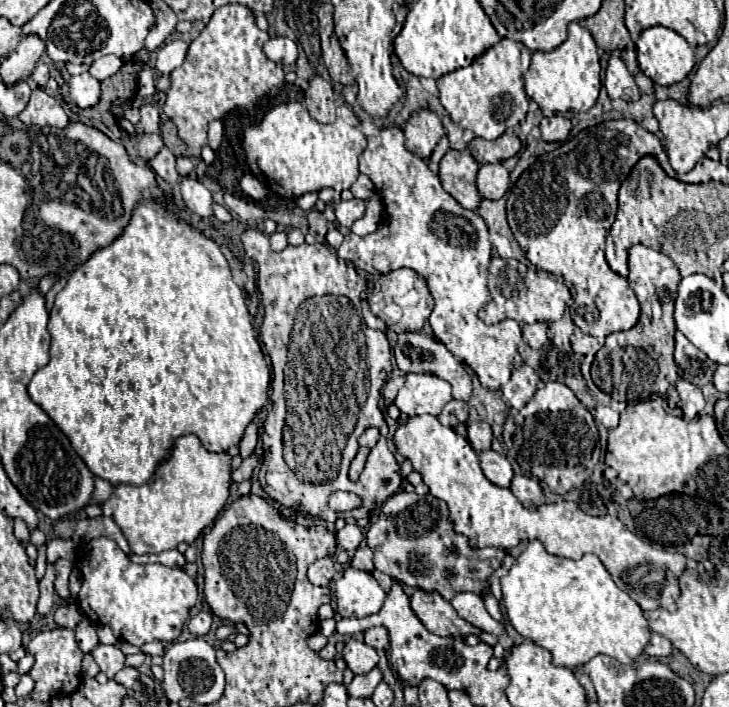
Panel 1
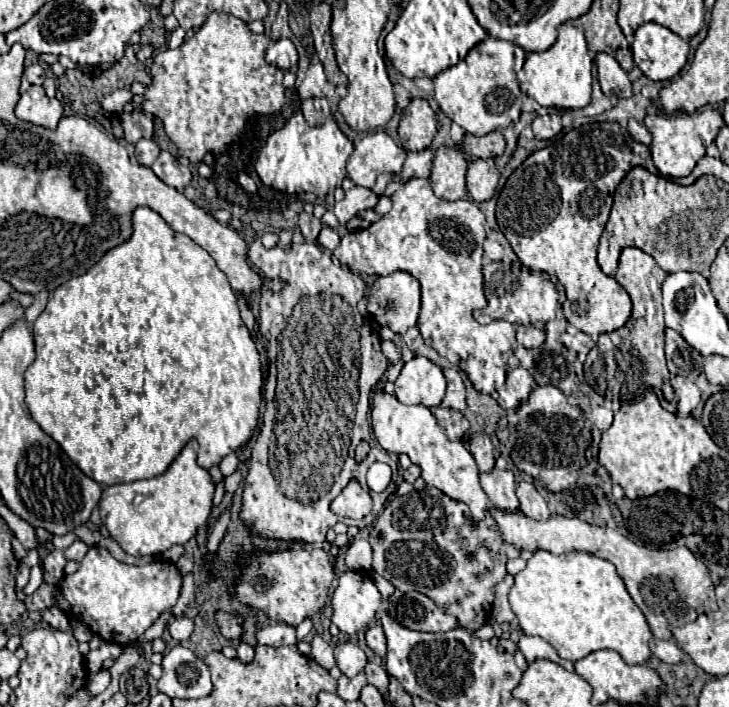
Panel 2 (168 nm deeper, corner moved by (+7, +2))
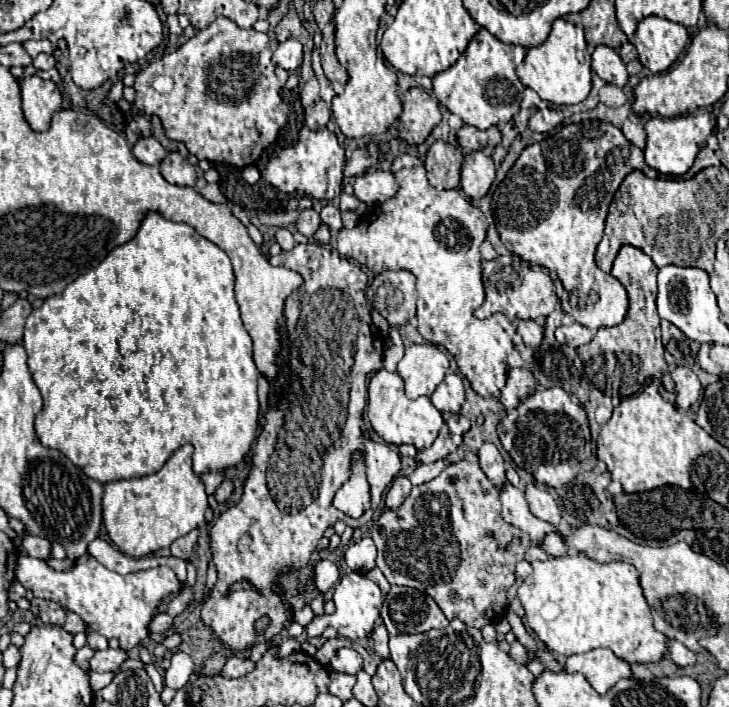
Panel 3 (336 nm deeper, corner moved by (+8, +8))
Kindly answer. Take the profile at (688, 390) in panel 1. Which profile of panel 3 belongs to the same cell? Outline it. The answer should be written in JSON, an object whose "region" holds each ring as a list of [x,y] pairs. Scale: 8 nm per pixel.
{"region":[[[676,367],[672,371],[672,379],[676,383],[676,405],[678,405],[678,409],[688,411],[690,405],[698,401],[702,385],[700,385],[696,373],[688,367]]]}

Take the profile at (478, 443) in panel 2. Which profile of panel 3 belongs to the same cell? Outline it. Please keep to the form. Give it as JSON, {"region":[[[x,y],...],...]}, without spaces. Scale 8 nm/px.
{"region":[[[484,443],[478,451],[478,459],[480,459],[480,467],[486,473],[486,477],[496,485],[496,487],[504,487],[508,483],[506,479],[506,469],[504,469],[504,461],[500,451],[496,449],[496,445],[492,443]]]}

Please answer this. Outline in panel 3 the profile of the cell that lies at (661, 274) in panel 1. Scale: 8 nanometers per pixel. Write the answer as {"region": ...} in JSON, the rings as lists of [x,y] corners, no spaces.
{"region":[[[624,245],[620,253],[614,259],[612,271],[610,271],[626,289],[630,307],[624,317],[624,321],[616,327],[600,328],[593,340],[588,345],[582,345],[578,349],[582,361],[584,361],[584,371],[592,385],[600,391],[606,389],[608,377],[614,367],[608,367],[606,363],[606,351],[614,351],[618,363],[622,365],[622,383],[620,383],[620,395],[634,395],[646,379],[650,377],[662,378],[666,373],[668,364],[664,359],[665,348],[660,341],[660,317],[656,313],[656,273],[658,267],[654,261],[644,255],[640,249],[632,245]]]}

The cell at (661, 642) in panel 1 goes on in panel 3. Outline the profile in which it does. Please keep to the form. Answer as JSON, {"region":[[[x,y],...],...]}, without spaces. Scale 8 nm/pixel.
{"region":[[[670,641],[670,659],[676,665],[686,667],[686,665],[694,665],[696,663],[696,653],[692,653],[688,647],[684,647],[678,641]]]}

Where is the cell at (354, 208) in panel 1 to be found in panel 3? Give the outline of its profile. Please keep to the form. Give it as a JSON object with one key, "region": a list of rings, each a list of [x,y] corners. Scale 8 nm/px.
{"region":[[[372,171],[358,175],[354,181],[354,195],[368,207],[380,207],[386,199],[398,193],[398,181],[392,171]]]}

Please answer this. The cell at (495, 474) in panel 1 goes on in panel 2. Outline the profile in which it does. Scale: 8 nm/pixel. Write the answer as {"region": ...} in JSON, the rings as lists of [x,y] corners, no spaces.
{"region":[[[491,469],[487,473],[479,473],[481,487],[489,495],[491,503],[499,509],[515,511],[519,509],[519,501],[515,497],[515,479],[509,469]]]}

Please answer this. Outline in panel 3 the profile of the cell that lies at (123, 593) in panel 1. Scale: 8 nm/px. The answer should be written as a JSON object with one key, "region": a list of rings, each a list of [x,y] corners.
{"region":[[[20,555],[16,563],[16,581],[22,583],[34,597],[52,599],[66,611],[82,617],[90,631],[108,639],[116,637],[124,651],[134,649],[148,637],[148,623],[166,595],[180,591],[182,585],[170,567],[154,567],[138,573],[118,575],[98,563],[92,555],[82,555],[72,571],[54,571],[42,559]]]}

